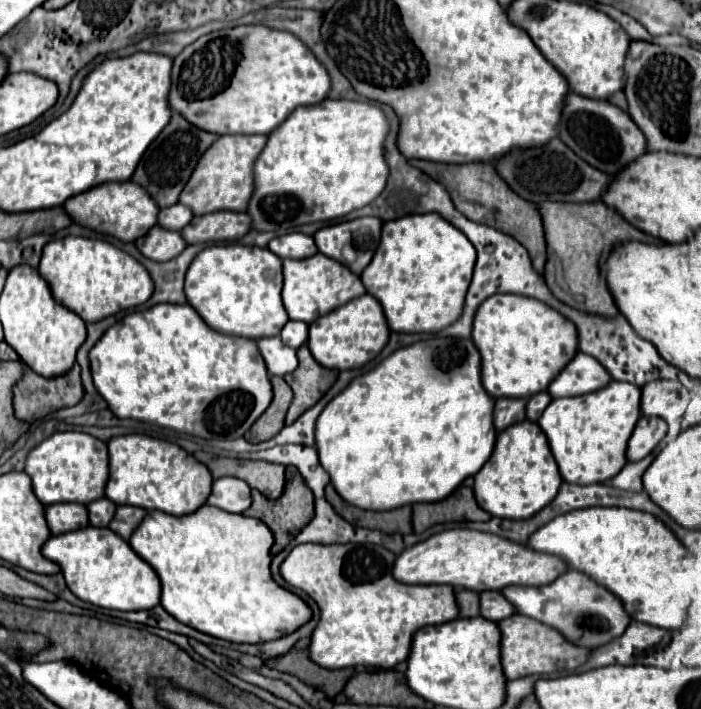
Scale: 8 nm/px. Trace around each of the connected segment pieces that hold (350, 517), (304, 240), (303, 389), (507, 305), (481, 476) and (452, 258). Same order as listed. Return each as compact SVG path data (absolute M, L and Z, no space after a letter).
M332 486L326 488L326 500L330 504L334 504L336 512L350 524L364 526L370 530L378 528L380 532L386 532L386 534L394 534L394 532L410 534L412 532L412 508L410 506L402 506L392 512L364 512L360 508L352 508L344 500L340 500L340 496L334 492Z
M292 232L292 234L270 240L268 248L280 258L296 258L296 260L302 260L306 256L314 256L318 252L314 238L300 234L300 232Z
M308 346L298 348L298 360L300 360L300 364L298 364L296 372L284 376L284 380L288 382L288 386L294 392L294 400L286 414L286 424L292 424L302 412L306 412L322 396L322 392L318 388L318 380L322 376L322 366L312 358Z
M494 294L484 300L474 318L472 340L482 356L482 386L492 398L530 398L536 392L546 390L560 368L564 368L564 364L568 364L578 352L576 326L570 320L560 316L560 312L544 306L542 302L518 294Z
M524 420L512 424L510 428L498 434L496 448L490 460L474 476L474 496L478 500L478 506L490 512L492 516L524 520L534 516L550 500L554 500L560 484L562 476L558 472L544 432L536 422Z
M412 214L384 222L378 250L360 274L366 292L384 308L394 332L440 332L460 314L472 280L476 250L440 214Z

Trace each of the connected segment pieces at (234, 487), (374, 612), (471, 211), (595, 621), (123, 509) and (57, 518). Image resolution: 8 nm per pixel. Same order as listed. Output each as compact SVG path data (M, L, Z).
M218 478L212 484L212 492L206 500L208 506L216 506L220 510L240 514L250 506L250 486L240 478Z
M300 544L290 550L290 554L280 566L282 578L290 586L306 592L320 608L320 622L312 632L312 640L308 646L308 656L312 662L328 670L352 666L388 670L408 658L408 648L418 628L428 624L444 624L456 618L454 588L424 588L398 584L392 578L394 558L396 556L390 550L374 544Z
M410 160L412 166L424 170L428 176L432 176L434 180L442 182L450 196L452 202L456 204L456 208L460 208L460 212L480 224L492 226L508 236L512 236L514 240L518 240L520 244L524 244L524 248L528 250L534 268L540 276L544 276L544 266L546 266L546 236L544 236L544 226L542 226L542 216L540 216L540 208L536 208L538 204L528 202L524 198L520 198L516 192L512 192L512 188L500 180L498 172L488 166L488 164L436 164L436 162L422 162L422 160Z
M574 570L564 572L548 586L538 586L538 588L508 586L502 590L502 594L506 596L508 602L512 602L518 614L524 614L550 628L556 628L568 642L588 650L600 648L612 642L614 638L622 636L630 624L630 618L616 596L612 596L606 588L592 582L582 572L574 572Z
M118 506L116 514L110 522L110 530L116 532L118 536L122 536L124 540L130 538L130 534L134 532L134 528L142 522L142 518L146 516L144 508L136 508L136 506Z
M50 504L44 508L44 514L52 534L64 534L88 526L88 512L84 504Z

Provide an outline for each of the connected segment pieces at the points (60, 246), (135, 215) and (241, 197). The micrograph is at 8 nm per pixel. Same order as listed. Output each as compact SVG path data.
M84 236L50 240L44 246L38 272L50 284L54 298L66 308L74 310L86 322L98 322L120 310L140 306L154 292L148 270L136 258L106 240L94 240Z
M126 180L126 182L108 182L108 184L100 184L96 188L90 188L88 192L82 192L78 196L72 196L64 208L68 208L68 214L96 230L96 232L102 232L102 234L110 234L122 242L134 242L142 236L148 234L148 230L152 226L156 226L156 220L158 220L158 204L156 200L152 200L152 196L148 196L148 192L144 192L144 188L140 188L140 184L132 184L132 180Z
M228 134L220 136L200 164L196 172L192 172L192 180L188 180L188 188L180 194L180 204L192 208L196 216L216 212L216 210L248 210L248 200L254 192L254 162L256 156L264 150L268 136L246 136L246 134Z

